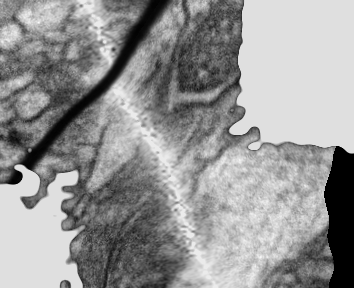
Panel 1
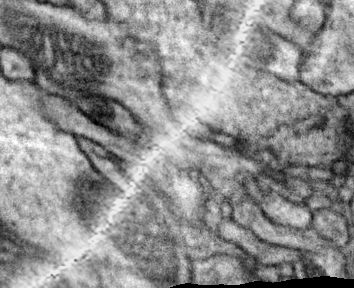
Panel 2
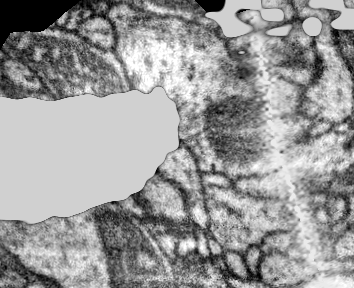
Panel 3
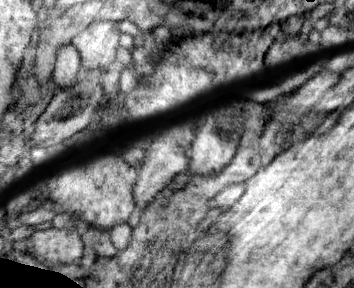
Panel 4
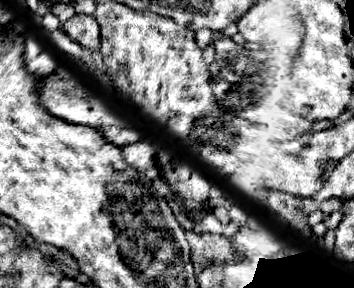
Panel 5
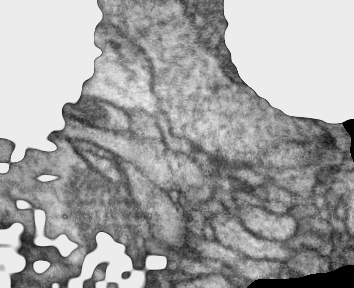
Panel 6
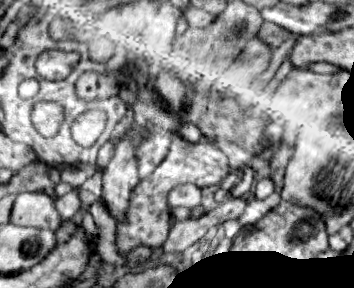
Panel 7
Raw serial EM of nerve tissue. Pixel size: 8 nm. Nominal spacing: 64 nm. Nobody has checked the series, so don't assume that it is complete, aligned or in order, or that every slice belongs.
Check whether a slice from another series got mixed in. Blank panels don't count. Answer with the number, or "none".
7

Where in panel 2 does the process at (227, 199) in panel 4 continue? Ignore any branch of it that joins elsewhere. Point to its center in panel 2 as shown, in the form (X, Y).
(108, 167)

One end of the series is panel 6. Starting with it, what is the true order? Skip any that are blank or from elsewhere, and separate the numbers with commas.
6, 2, 5, 3, 1, 4

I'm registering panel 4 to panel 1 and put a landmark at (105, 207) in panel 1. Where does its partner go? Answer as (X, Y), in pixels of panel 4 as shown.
(162, 217)

